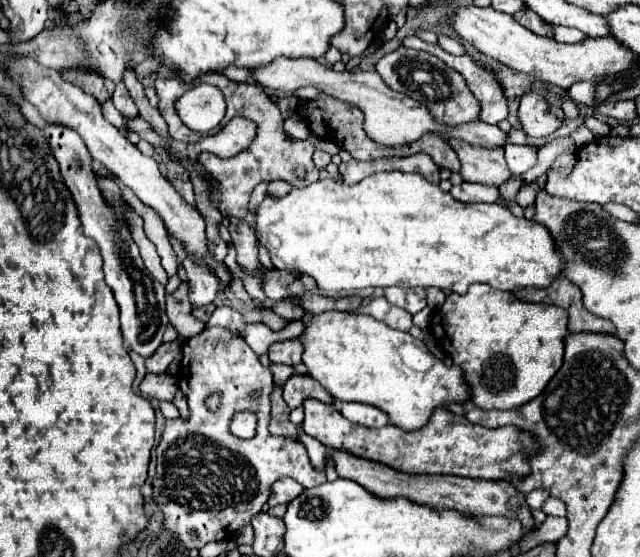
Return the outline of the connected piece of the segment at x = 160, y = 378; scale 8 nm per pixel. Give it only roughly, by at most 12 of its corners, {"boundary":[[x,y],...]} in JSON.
{"boundary":[[147,373],[139,391],[143,397],[173,401],[177,379],[167,373]]}

